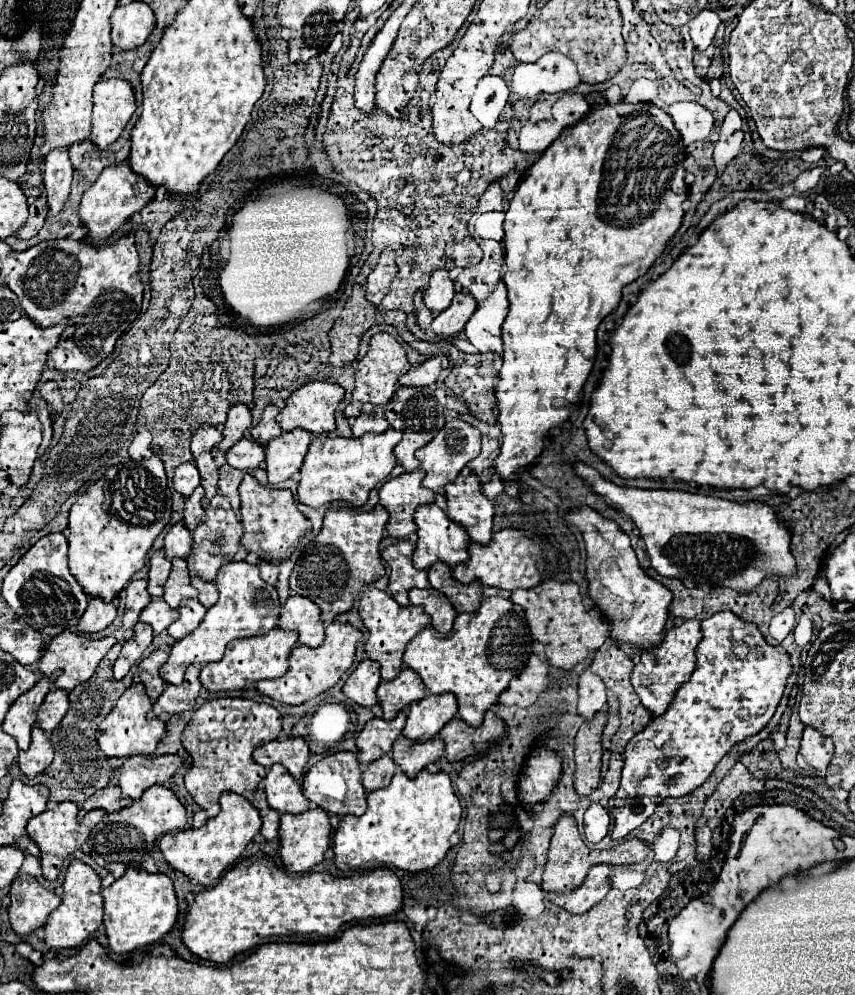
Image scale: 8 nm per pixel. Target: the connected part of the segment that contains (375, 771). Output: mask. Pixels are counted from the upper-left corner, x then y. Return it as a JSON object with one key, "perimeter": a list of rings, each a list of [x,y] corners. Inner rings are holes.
{"perimeter":[[[383,755],[383,759],[377,759],[375,763],[369,763],[363,771],[363,787],[367,791],[375,791],[381,787],[387,787],[391,783],[391,777],[395,775],[395,763],[389,755]]]}

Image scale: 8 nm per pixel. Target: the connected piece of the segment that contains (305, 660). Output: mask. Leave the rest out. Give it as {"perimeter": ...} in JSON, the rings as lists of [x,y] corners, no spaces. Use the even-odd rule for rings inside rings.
{"perimeter":[[[333,621],[325,627],[325,641],[321,647],[311,649],[311,647],[295,647],[291,649],[289,655],[289,669],[285,675],[277,677],[277,679],[267,679],[267,681],[257,681],[257,691],[261,695],[267,695],[279,703],[287,703],[287,705],[301,705],[313,697],[317,697],[319,693],[325,693],[327,689],[331,689],[333,685],[337,685],[337,681],[343,677],[343,673],[353,665],[353,657],[355,657],[355,645],[357,641],[363,637],[363,633],[359,629],[355,629],[349,623],[339,623]]]}

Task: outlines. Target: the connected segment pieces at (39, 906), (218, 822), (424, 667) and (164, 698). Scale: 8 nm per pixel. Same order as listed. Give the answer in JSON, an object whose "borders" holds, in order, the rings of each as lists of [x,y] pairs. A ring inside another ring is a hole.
{"borders":[[[[19,873],[9,887],[9,921],[11,929],[23,937],[45,925],[45,919],[61,905],[53,889],[39,885],[31,875]]],[[[229,791],[229,793],[221,795],[221,811],[217,817],[209,819],[199,829],[185,829],[185,831],[163,835],[159,841],[159,849],[165,857],[165,861],[173,869],[185,873],[189,879],[197,881],[199,885],[209,887],[231,865],[237,863],[237,859],[241,857],[247,843],[259,833],[259,827],[261,827],[259,811],[255,811],[255,807],[245,797]]],[[[487,597],[481,601],[479,611],[457,615],[449,635],[439,635],[433,627],[415,635],[407,643],[403,663],[421,677],[431,693],[455,693],[461,719],[477,727],[485,711],[497,703],[499,693],[527,665],[531,647],[533,641],[523,619],[523,609],[509,599]]],[[[189,667],[185,671],[183,685],[179,687],[169,687],[165,685],[163,693],[159,695],[159,699],[153,705],[151,715],[159,717],[163,713],[173,715],[173,713],[183,713],[183,711],[191,711],[195,707],[195,699],[199,695],[201,683],[199,683],[199,667]]]]}

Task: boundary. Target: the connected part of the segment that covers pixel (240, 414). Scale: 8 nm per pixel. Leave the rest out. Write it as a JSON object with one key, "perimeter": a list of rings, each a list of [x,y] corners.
{"perimeter":[[[239,403],[239,405],[233,405],[227,413],[227,421],[225,421],[225,427],[223,427],[223,441],[217,445],[219,451],[227,451],[231,449],[245,433],[245,429],[251,427],[251,411],[247,405]]]}

